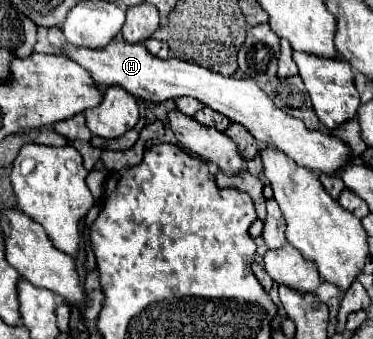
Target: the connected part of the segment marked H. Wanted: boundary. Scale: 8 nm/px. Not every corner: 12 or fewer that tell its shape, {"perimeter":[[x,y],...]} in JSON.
{"perimeter":[[143,45],[69,47],[99,87],[153,103],[185,95],[313,171],[349,147],[277,109],[253,79],[225,77]]}

